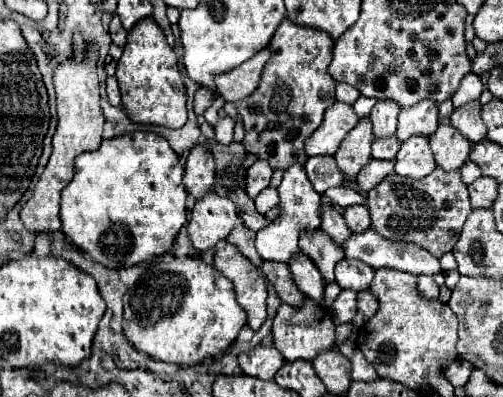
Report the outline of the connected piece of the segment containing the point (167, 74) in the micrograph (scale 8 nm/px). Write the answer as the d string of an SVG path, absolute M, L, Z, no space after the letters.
M153 18L139 20L133 26L115 74L121 90L121 104L133 122L159 124L167 128L181 128L187 122L185 86L177 62L177 54L167 44L163 30Z

